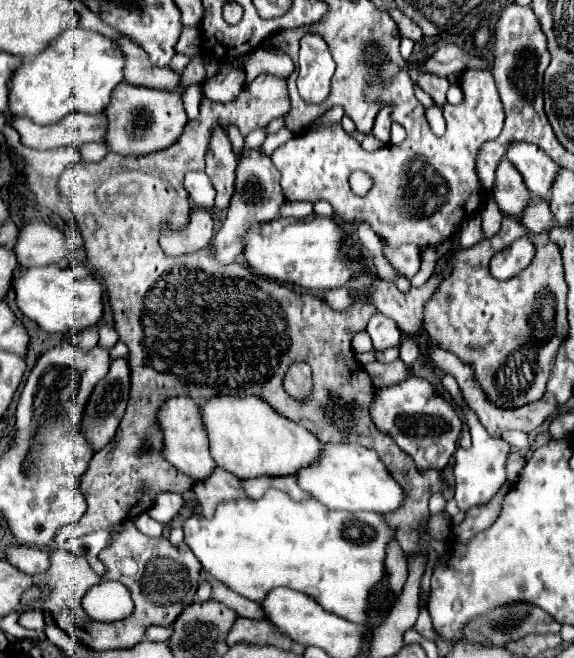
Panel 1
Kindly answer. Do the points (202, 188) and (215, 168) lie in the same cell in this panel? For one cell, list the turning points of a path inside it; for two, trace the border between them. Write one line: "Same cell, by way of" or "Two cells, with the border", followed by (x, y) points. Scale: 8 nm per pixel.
Two cells, with the border (204, 171), (210, 178), (216, 192), (214, 199), (215, 209)

